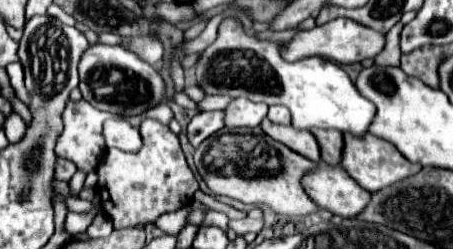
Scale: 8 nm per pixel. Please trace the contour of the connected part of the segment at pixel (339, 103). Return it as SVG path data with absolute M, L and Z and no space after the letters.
M226 17L220 23L218 39L204 49L200 63L196 65L196 81L206 95L248 97L256 103L284 105L290 109L292 127L296 129L338 129L364 137L376 115L376 107L360 95L348 73L336 63L320 57L288 63L282 59L278 43L256 39L232 17Z

